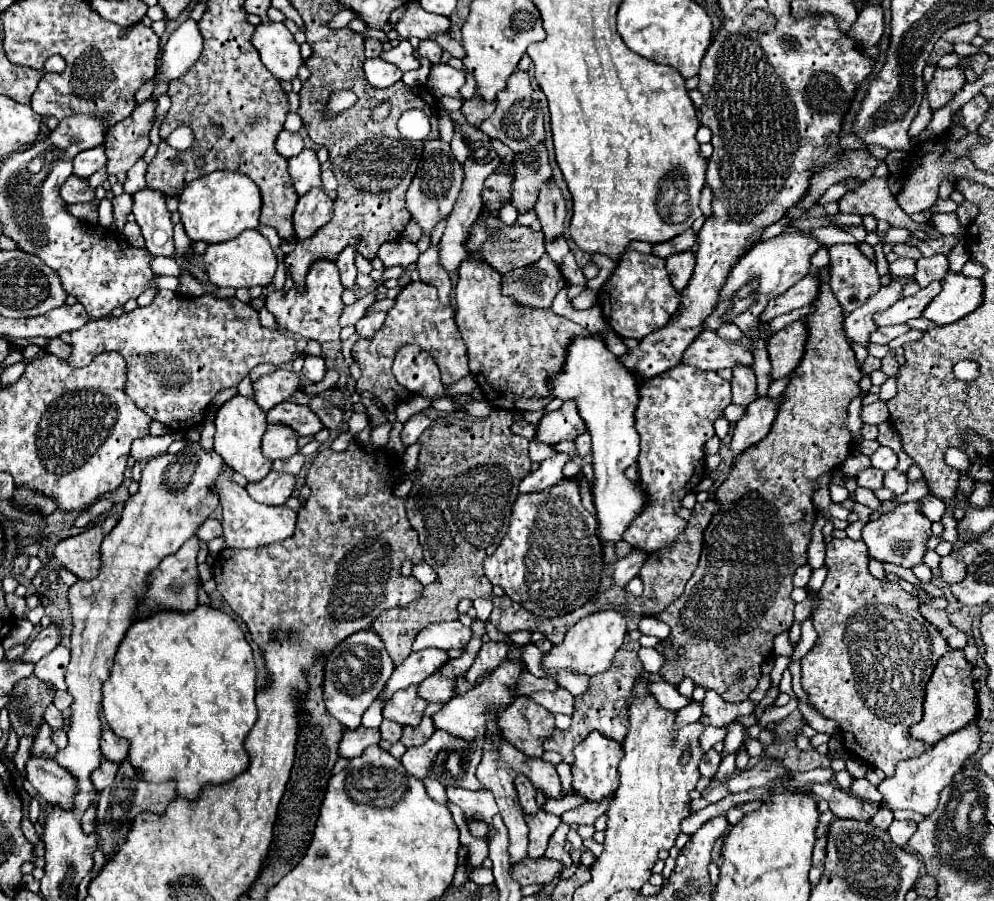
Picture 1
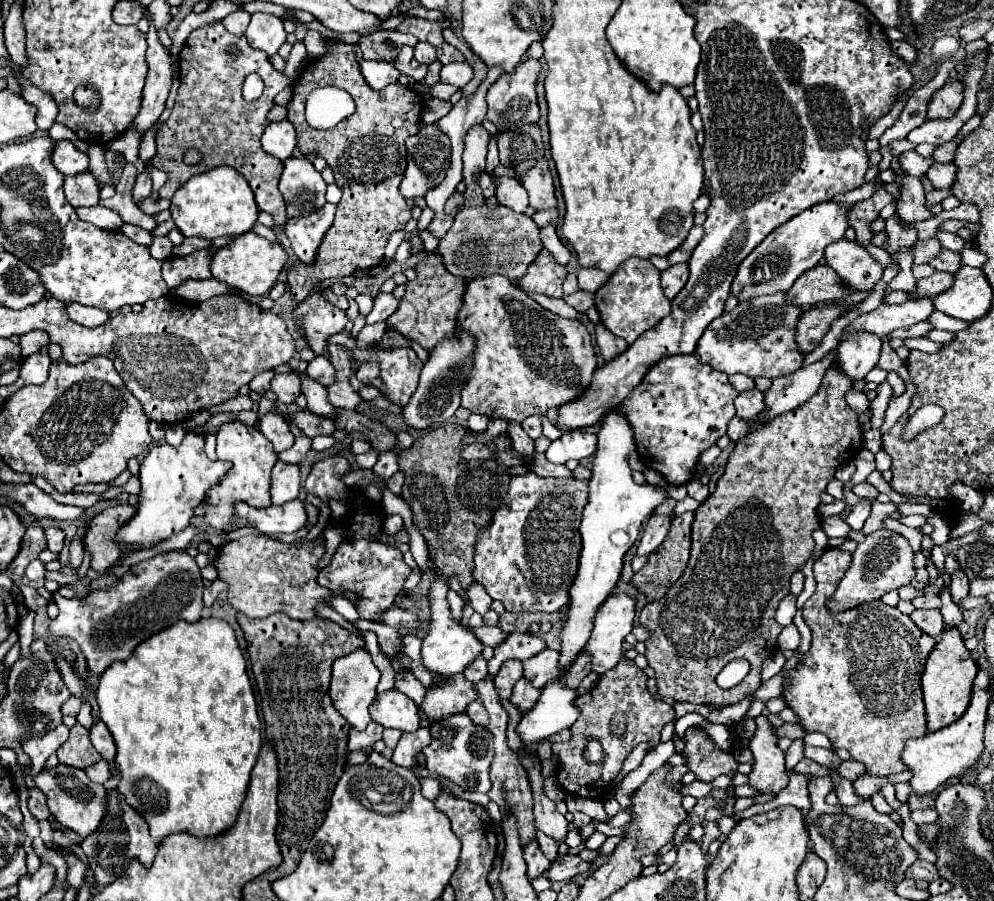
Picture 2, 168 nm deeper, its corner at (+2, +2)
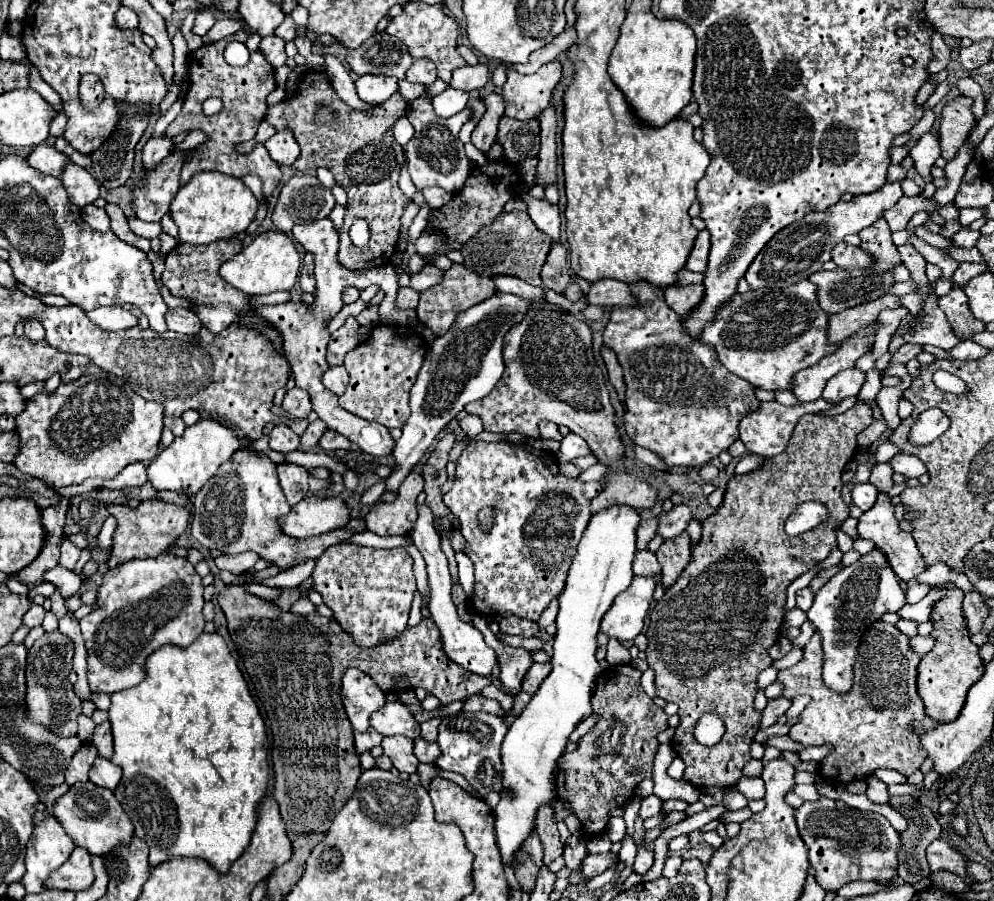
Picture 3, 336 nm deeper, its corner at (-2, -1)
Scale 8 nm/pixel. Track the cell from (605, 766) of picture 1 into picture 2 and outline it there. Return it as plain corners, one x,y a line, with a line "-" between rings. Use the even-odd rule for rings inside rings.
591,739
591,741
587,743
585,751
583,751
583,757
585,757
585,761
589,761
589,763
597,763
597,761
601,761
603,755
605,755
605,753
603,753
601,743
599,743
597,739

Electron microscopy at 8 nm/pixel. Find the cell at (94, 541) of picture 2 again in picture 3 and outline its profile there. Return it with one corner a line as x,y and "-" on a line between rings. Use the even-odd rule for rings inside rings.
151,498
139,502
139,506
131,508
128,505
110,504
107,506
110,515
117,518
117,530
113,534
113,550
109,558
109,568
115,568
117,564
129,562
133,558
153,558
165,552
179,534
185,532
185,528
191,522
191,508
179,506
173,502
165,502
161,498

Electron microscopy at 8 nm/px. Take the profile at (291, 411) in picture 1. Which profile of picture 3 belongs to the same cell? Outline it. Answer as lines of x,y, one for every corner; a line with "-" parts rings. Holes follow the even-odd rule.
327,430
327,432
323,434
323,438
319,440
319,446
321,446
321,450
325,450
325,452
335,452
335,450
347,450
347,452
349,452
351,442
349,442
345,436
341,436
341,434
333,432
333,430

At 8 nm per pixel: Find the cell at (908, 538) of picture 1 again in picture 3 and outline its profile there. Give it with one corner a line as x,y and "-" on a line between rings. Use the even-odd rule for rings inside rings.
881,550
859,558
855,564
839,570
829,582
817,592
813,606
807,612
809,622
821,634
823,644
823,682
833,692
845,694
853,686
853,664
861,634
885,612
899,612
905,606
905,592
895,572
889,568
887,558

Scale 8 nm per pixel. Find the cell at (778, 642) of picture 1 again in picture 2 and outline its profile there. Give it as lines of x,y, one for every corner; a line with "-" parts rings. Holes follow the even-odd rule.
787,595
787,597
781,601
779,609
777,609
777,615
775,615
775,619
777,619
777,621
783,625
783,627
793,623
793,617
795,617
795,611
797,611
797,607
795,607
795,601
797,601
797,597
793,597
793,595

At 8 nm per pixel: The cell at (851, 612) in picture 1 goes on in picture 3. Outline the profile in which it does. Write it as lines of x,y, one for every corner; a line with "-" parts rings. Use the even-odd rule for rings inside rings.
875,622
869,632
863,634
857,654
857,676
849,694
841,696
823,686
819,634
813,634
799,664
779,670
777,678
785,686
783,696
811,696
811,704
799,716
801,722
791,726
789,736
803,746
833,746
833,750
819,762
819,774
825,782
847,786
849,782
871,776
879,768
893,768
903,776
911,776
921,768
925,752
921,752
919,738
909,730
909,722
925,718
915,682
919,660
921,656
909,648
909,638
905,634
891,624

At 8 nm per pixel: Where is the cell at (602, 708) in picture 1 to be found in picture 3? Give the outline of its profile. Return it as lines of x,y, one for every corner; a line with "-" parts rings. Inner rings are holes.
631,664
609,666
601,672
591,696
591,706
601,720
579,740
575,752
561,756
557,766
557,794
579,818
585,838
603,834
611,818
609,812
635,796
641,780
651,778
653,758
659,746
655,736
669,728
669,716
645,694
641,686
641,670

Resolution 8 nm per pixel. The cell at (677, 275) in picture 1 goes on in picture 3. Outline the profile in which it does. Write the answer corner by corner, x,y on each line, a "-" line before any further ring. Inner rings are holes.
703,284
673,286
673,288
665,290
665,302
679,316
689,316
689,312
693,312
697,308
699,300
703,300
703,294
705,294

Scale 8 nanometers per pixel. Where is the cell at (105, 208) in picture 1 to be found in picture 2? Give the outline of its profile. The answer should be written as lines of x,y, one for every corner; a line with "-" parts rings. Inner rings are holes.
89,171
65,177
65,197
73,207
95,207
99,203
99,185

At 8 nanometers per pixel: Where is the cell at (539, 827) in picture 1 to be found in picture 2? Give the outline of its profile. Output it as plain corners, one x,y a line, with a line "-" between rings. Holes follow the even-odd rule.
535,839
529,841
529,845
523,847
523,855
525,855
525,861
527,861
527,875
529,875
529,879
539,877
551,865
551,861
541,853
541,849
539,849

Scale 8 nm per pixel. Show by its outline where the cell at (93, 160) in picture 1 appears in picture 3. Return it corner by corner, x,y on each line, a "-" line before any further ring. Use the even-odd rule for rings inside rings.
39,144
35,146
35,150
27,156
27,162
29,166
37,168
39,172
43,174
51,174
55,178
61,176
65,164
69,162
69,158
61,152
57,152
53,146
45,146
45,144

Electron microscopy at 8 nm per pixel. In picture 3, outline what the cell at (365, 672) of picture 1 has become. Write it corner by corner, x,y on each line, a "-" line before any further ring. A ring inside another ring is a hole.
349,668
345,672
341,698
347,718
357,732
365,732
369,728
369,716
385,704
385,694
367,674
357,668

